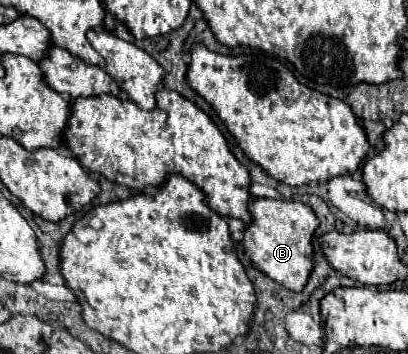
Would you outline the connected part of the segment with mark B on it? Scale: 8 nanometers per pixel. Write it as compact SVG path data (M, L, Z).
M252 198L248 204L248 212L252 222L244 230L242 248L252 264L276 280L278 284L286 286L288 290L300 292L308 282L312 262L312 234L318 228L318 218L312 208L304 202L294 200L274 200L274 198Z

